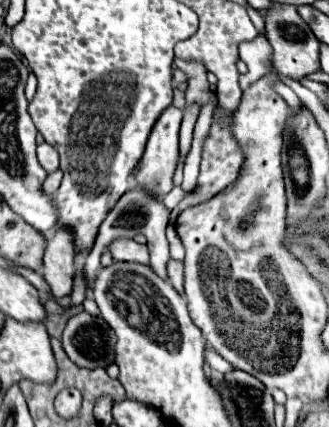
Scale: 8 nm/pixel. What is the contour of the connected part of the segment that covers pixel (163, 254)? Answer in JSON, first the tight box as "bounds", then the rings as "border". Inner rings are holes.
{"bounds":[82,188,170,290],"border":[[[134,188],[130,192],[126,192],[118,204],[114,206],[114,210],[106,216],[106,220],[102,222],[100,226],[100,232],[98,232],[98,238],[96,238],[96,244],[94,244],[94,250],[84,258],[82,262],[82,274],[84,274],[84,280],[88,284],[88,288],[92,290],[92,284],[96,280],[96,272],[100,268],[100,256],[104,252],[104,248],[110,244],[110,238],[128,238],[128,232],[132,230],[132,234],[144,234],[148,238],[148,244],[152,246],[152,268],[154,272],[162,278],[162,280],[168,280],[168,260],[170,260],[170,252],[168,252],[168,240],[166,240],[166,226],[168,226],[168,220],[170,220],[170,212],[164,208],[162,200],[156,200],[156,198],[150,198],[142,188]]]}

